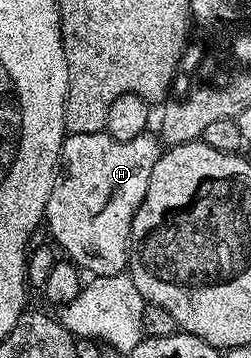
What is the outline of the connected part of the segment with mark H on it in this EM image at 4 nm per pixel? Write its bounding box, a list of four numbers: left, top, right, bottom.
[45,132,161,278]

